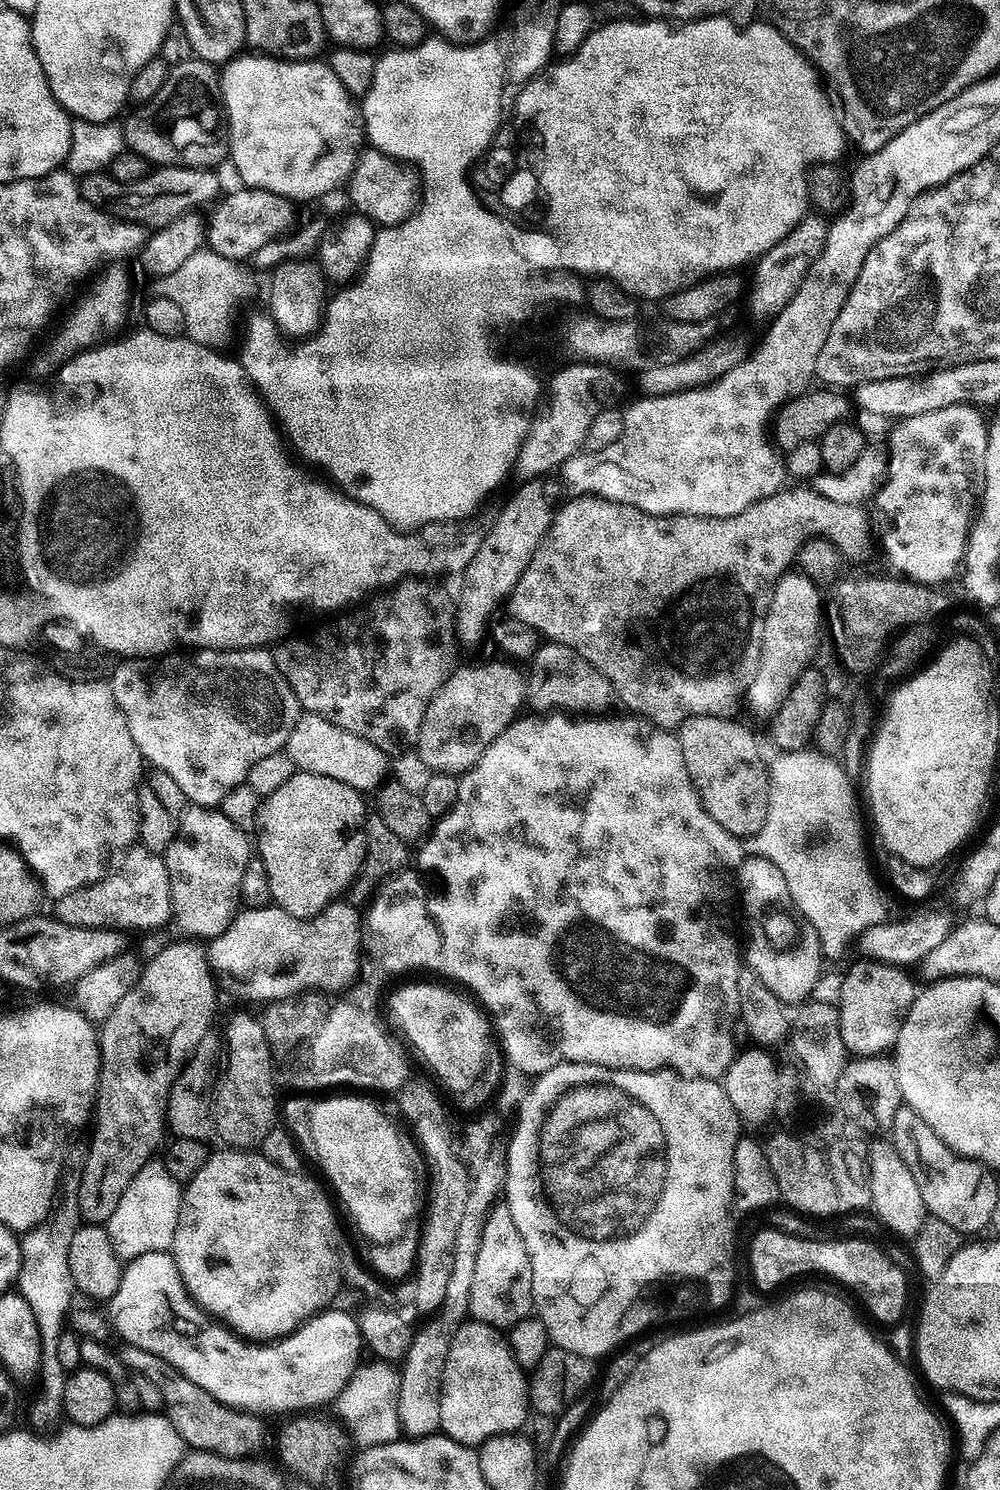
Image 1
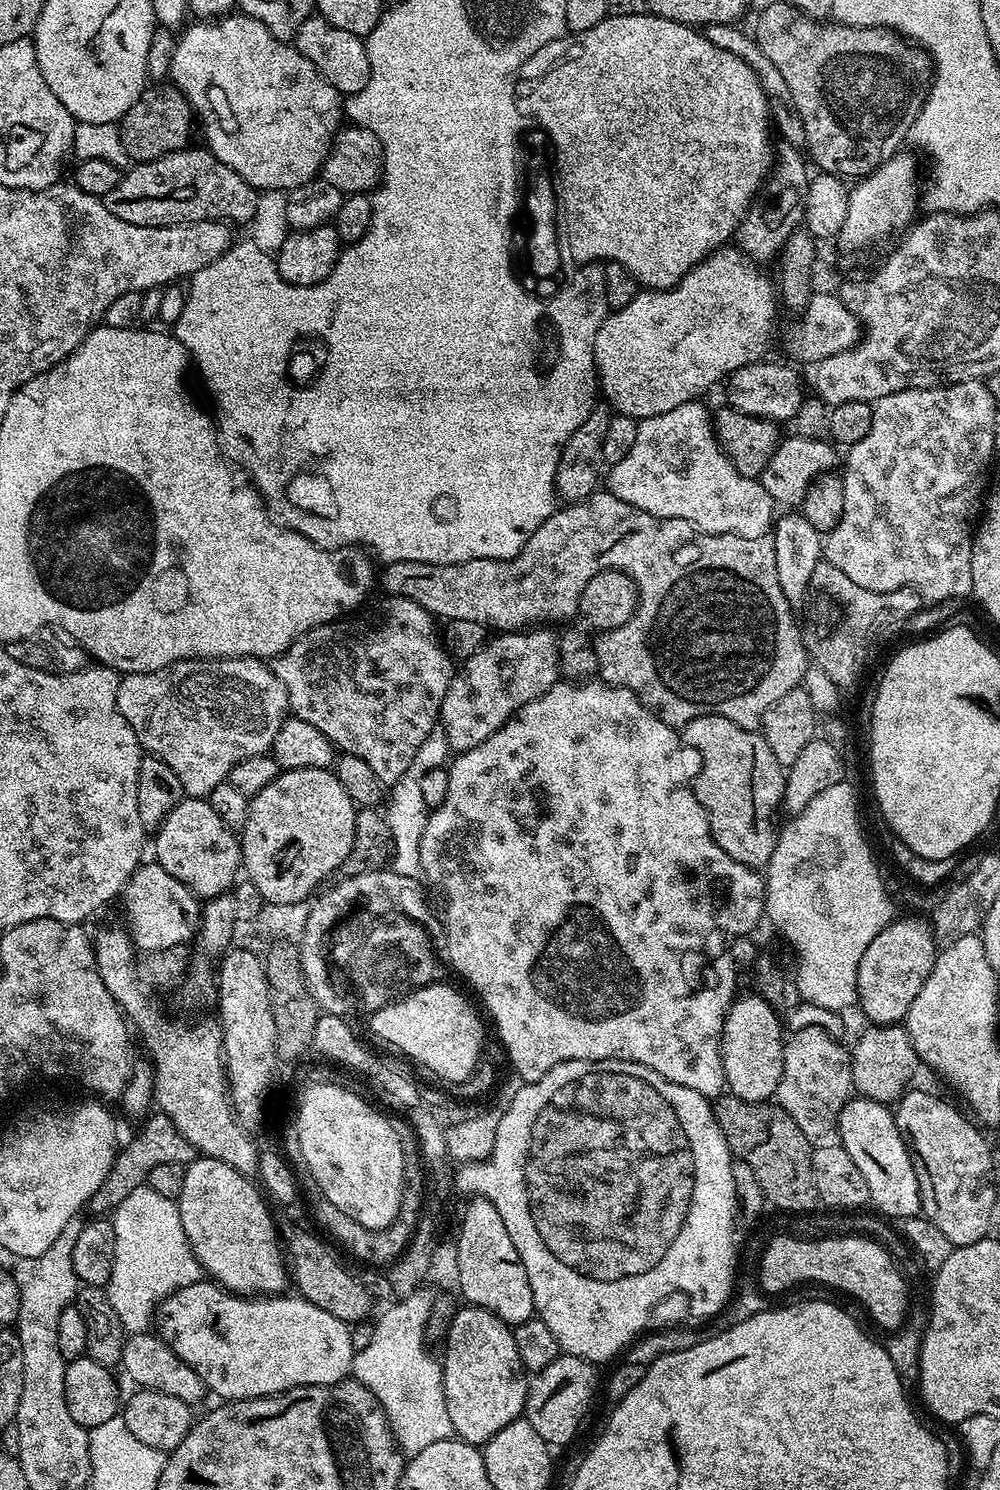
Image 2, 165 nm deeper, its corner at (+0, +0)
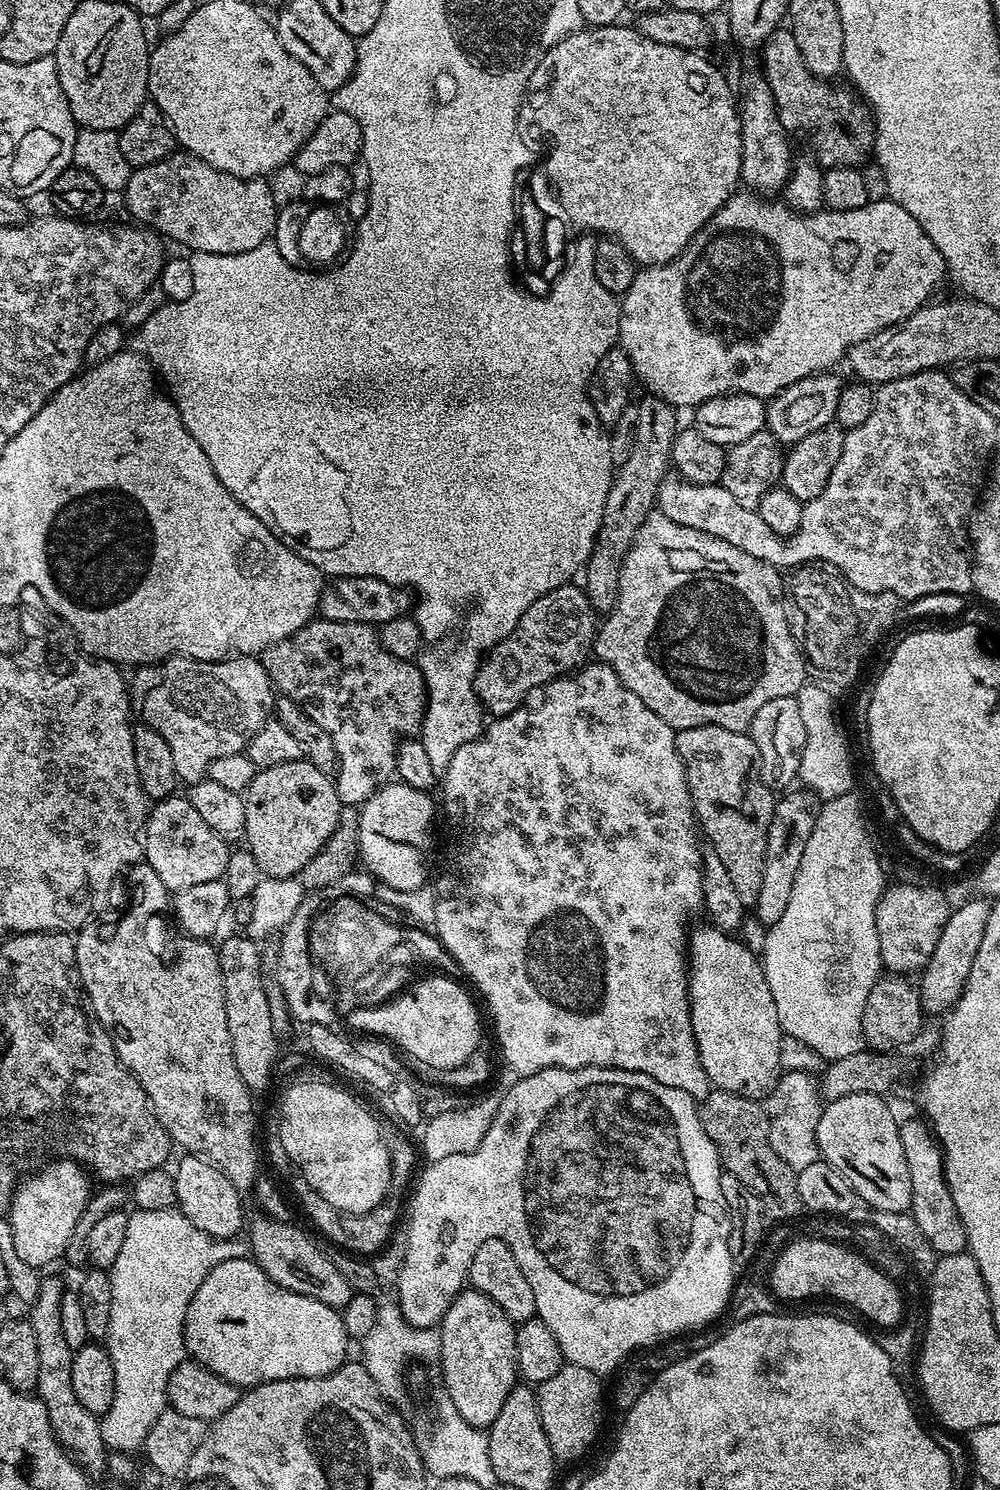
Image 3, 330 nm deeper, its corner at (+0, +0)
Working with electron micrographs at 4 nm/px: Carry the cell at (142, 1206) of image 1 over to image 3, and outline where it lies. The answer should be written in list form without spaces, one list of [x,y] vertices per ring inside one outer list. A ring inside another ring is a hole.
[[[167,1208],[166,1210],[136,1210],[129,1215],[128,1225],[126,1226],[126,1238],[122,1242],[122,1250],[118,1253],[118,1258],[114,1258],[112,1267],[108,1272],[110,1278],[110,1326],[108,1327],[108,1338],[106,1347],[110,1354],[110,1362],[114,1362],[114,1402],[110,1406],[110,1410],[106,1410],[104,1415],[99,1417],[100,1429],[102,1430],[102,1442],[105,1449],[113,1450],[118,1454],[136,1454],[143,1449],[144,1439],[150,1434],[150,1430],[154,1426],[154,1422],[158,1422],[158,1418],[169,1407],[168,1403],[168,1380],[174,1374],[174,1370],[186,1360],[186,1345],[184,1342],[184,1323],[186,1322],[186,1314],[190,1310],[190,1298],[194,1298],[194,1294],[198,1294],[198,1286],[202,1286],[206,1274],[210,1274],[210,1270],[214,1270],[214,1266],[218,1266],[227,1260],[243,1260],[249,1255],[250,1249],[247,1239],[229,1238],[226,1240],[217,1240],[208,1235],[207,1232],[198,1230],[198,1226],[194,1226],[194,1222],[190,1222],[190,1218],[186,1218],[176,1208]]]

